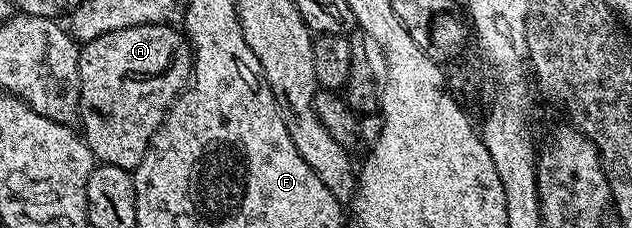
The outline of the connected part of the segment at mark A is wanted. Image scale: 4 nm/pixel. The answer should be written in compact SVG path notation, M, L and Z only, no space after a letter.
M148 23L96 35L79 51L80 134L98 164L110 163L132 172L141 164L153 135L164 121L177 96L189 85L193 74L193 48L186 36L169 23Z

